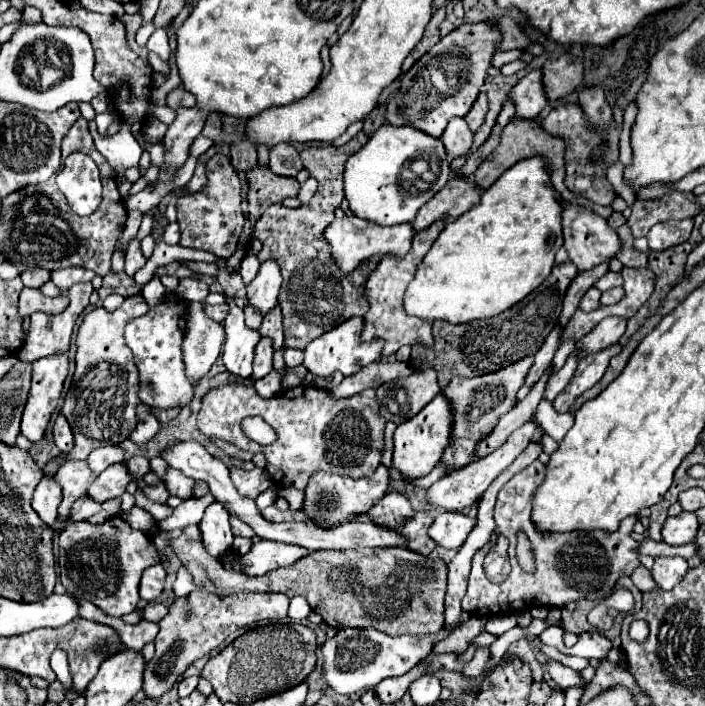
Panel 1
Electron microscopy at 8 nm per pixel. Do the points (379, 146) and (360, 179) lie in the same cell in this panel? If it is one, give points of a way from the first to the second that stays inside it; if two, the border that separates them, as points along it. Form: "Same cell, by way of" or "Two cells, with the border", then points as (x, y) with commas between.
Same cell, by way of (376, 163)

